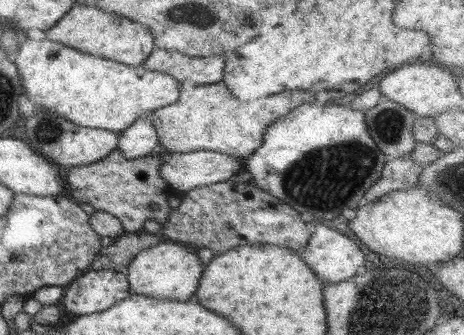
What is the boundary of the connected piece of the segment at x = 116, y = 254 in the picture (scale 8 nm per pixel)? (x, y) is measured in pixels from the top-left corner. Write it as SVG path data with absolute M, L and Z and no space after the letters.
M147 231L136 234L124 233L115 238L110 247L101 247L101 251L94 256L91 270L112 269L126 274L136 254L162 241L164 238L160 233L152 234Z

